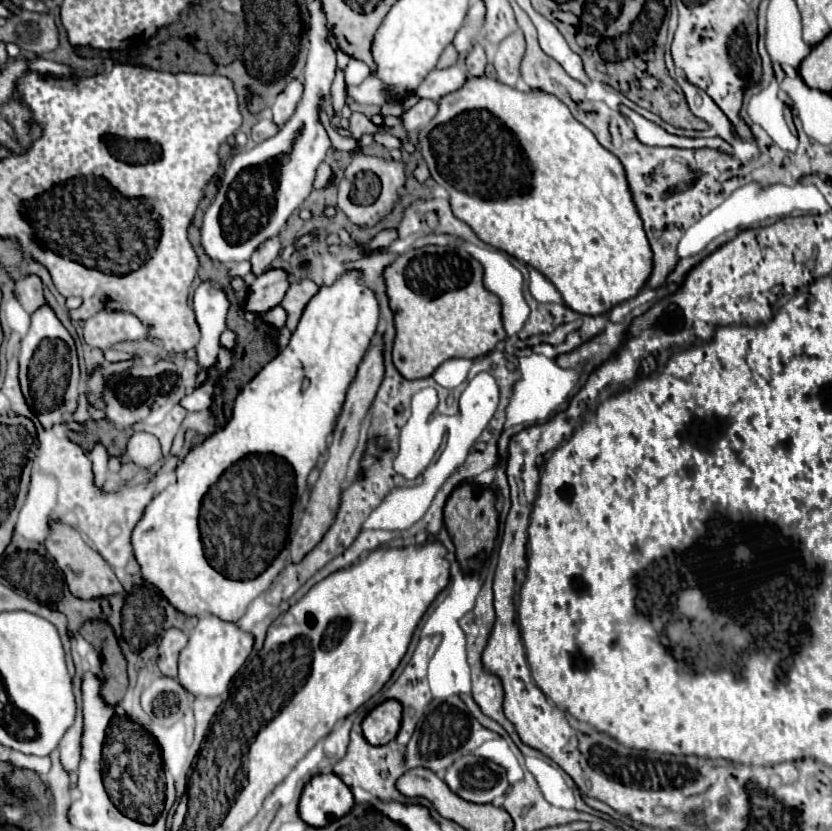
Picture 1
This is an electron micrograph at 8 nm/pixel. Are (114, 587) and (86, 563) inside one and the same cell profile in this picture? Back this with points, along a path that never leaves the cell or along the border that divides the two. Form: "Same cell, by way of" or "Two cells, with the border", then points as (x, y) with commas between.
Same cell, by way of (111, 588)

